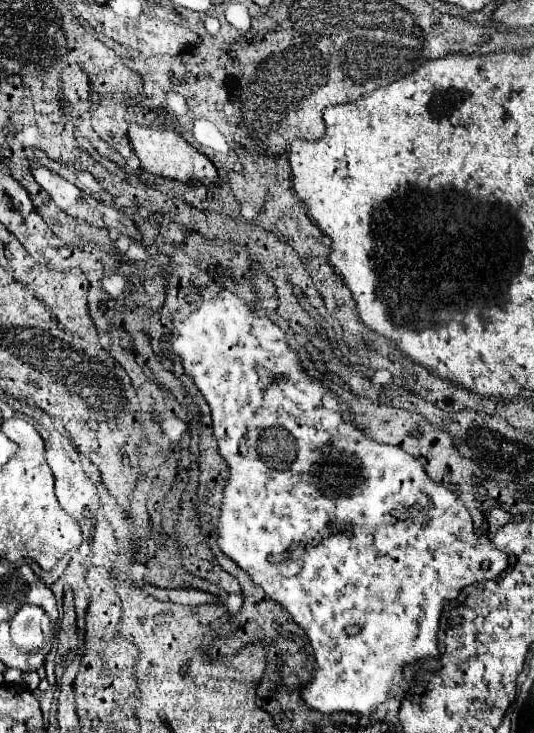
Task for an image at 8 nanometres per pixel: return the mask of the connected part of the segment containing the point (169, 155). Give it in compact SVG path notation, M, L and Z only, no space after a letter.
M131 123L129 143L133 143L133 151L141 161L141 169L151 175L175 179L181 183L193 183L193 185L211 185L217 181L215 165L205 155L201 155L197 149L193 149L185 139L181 139L181 135L173 131L141 127L141 125Z

